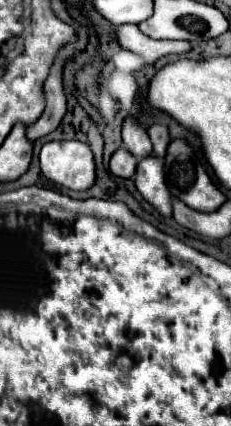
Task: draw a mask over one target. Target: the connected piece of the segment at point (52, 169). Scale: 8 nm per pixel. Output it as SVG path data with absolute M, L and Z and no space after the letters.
M48 141L40 151L42 173L72 191L86 191L96 181L92 149L82 141Z

